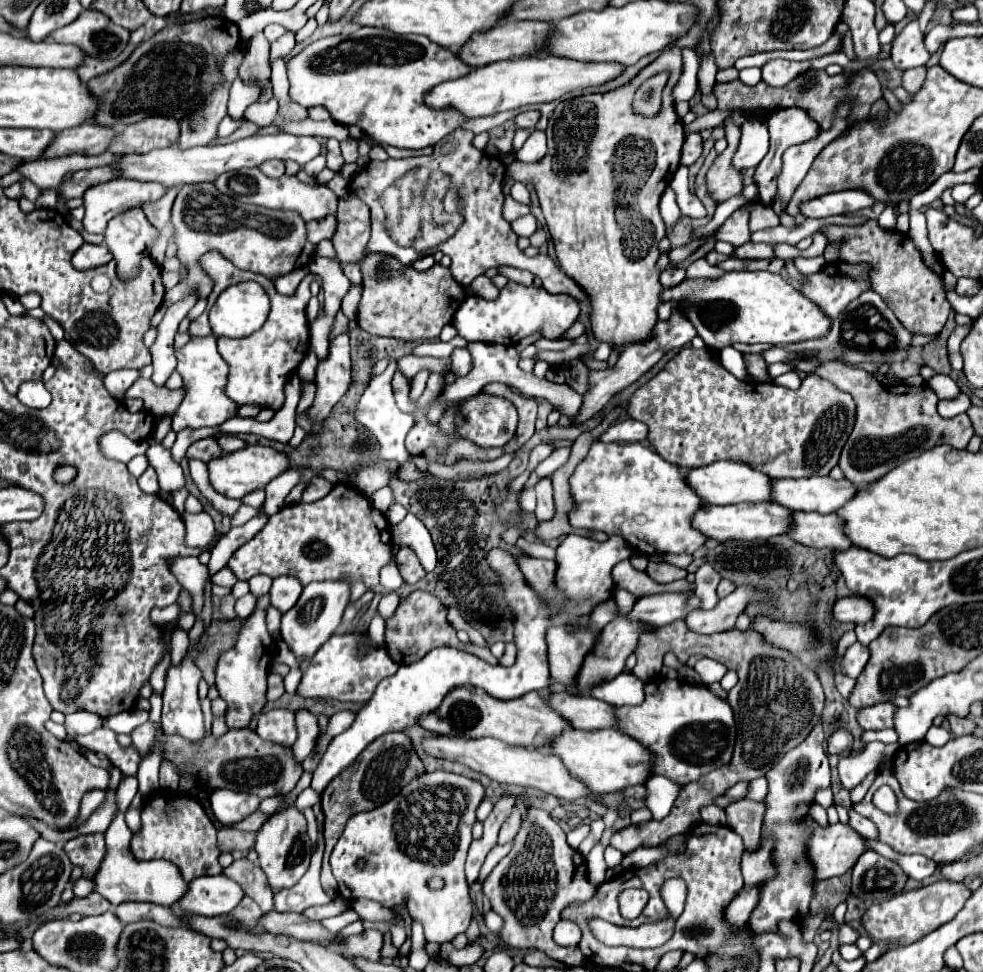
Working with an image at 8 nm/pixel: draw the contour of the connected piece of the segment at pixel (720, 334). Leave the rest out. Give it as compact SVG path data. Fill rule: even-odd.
M728 272L724 278L714 282L684 280L680 286L664 290L662 298L678 302L684 308L686 316L696 326L698 336L710 350L720 350L736 342L804 342L820 338L830 330L830 318L822 312L822 308L772 272Z

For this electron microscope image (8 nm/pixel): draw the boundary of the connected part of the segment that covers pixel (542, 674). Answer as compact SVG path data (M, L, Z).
M492 548L488 552L488 562L490 562L490 568L500 576L500 584L506 590L506 600L512 612L516 614L514 638L518 646L518 658L514 666L508 666L508 668L500 664L492 666L472 654L466 654L462 650L452 650L452 648L436 648L430 654L426 654L422 660L400 666L396 674L384 678L384 682L376 686L372 698L362 706L354 724L346 732L332 738L326 754L322 756L318 768L314 770L310 788L314 788L320 794L332 782L332 778L338 776L346 766L350 766L372 740L376 740L378 736L386 732L406 730L418 724L420 716L436 710L442 704L448 690L456 686L482 688L486 694L490 694L496 700L514 700L526 692L532 692L532 690L538 692L538 690L548 688L550 670L548 670L548 660L546 660L544 634L546 634L546 628L550 626L550 620L548 620L550 610L538 600L534 590L526 584L520 568L516 566L514 558L508 552L500 548Z

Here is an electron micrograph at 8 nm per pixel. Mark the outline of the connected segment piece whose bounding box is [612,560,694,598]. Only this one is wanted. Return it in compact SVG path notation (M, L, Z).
M630 560L618 562L612 570L612 578L614 578L614 584L618 588L624 588L624 590L632 592L636 598L650 596L650 594L662 594L662 592L692 592L694 590L694 582L688 582L688 580L658 584L646 572L636 570L630 564Z

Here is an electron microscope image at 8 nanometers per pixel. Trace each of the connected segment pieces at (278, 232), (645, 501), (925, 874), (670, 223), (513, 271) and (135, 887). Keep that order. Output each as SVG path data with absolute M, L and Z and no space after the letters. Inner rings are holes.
M212 182L184 184L180 188L172 206L172 226L176 256L180 260L180 266L186 268L188 276L166 292L166 308L180 302L180 298L186 298L188 294L196 294L198 300L210 296L212 280L196 266L196 260L208 250L218 250L236 268L262 274L272 282L296 268L304 268L306 264L310 264L314 254L312 244L310 254L306 252L308 240L302 218L296 218L296 214L284 214L282 210L268 210L236 202L230 196L220 194Z
M596 442L584 462L576 468L570 478L572 496L576 500L576 508L568 512L568 522L574 528L586 530L602 530L608 536L622 536L636 554L654 556L654 554L694 554L700 546L704 546L710 538L692 526L694 514L704 506L704 500L696 494L680 466L666 462L656 454L650 446L642 444L604 444Z
M866 840L866 844L868 848L880 852L882 856L892 858L914 880L930 878L936 872L936 868L938 868L938 864L934 864L930 858L924 858L924 856L900 856L890 846L880 846L880 842L876 840Z
M666 188L660 198L660 216L666 228L674 228L674 224L678 222L678 204L676 204L676 194L672 188Z
M500 266L500 268L498 268L498 272L500 272L502 276L506 276L508 280L514 280L514 282L520 282L520 284L536 282L536 284L540 286L540 280L538 280L534 274L526 272L526 270L520 270L520 268L512 268L512 266Z
M128 776L124 778L124 782L120 784L120 790L116 790L116 814L106 830L106 842L108 842L108 854L104 856L104 862L100 866L100 870L96 872L96 892L102 894L106 900L110 900L112 906L118 906L122 902L154 902L154 904L162 904L162 906L172 906L176 902L176 898L180 898L180 894L184 894L184 886L188 886L182 878L176 866L172 866L172 862L164 862L164 860L152 860L152 862L136 862L132 860L132 856L128 854L128 842L132 838L130 828L126 826L126 810L132 804L132 798L138 792L138 780L136 776Z

